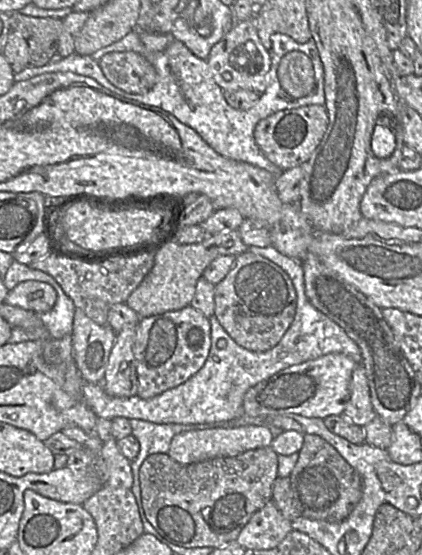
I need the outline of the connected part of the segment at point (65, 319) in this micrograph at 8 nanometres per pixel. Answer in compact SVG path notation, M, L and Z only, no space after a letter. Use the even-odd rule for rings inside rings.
M57 285L58 287L54 288L57 292L57 300L54 307L39 316L48 329L50 336L55 339L61 339L70 337L72 334L76 306L61 286Z

